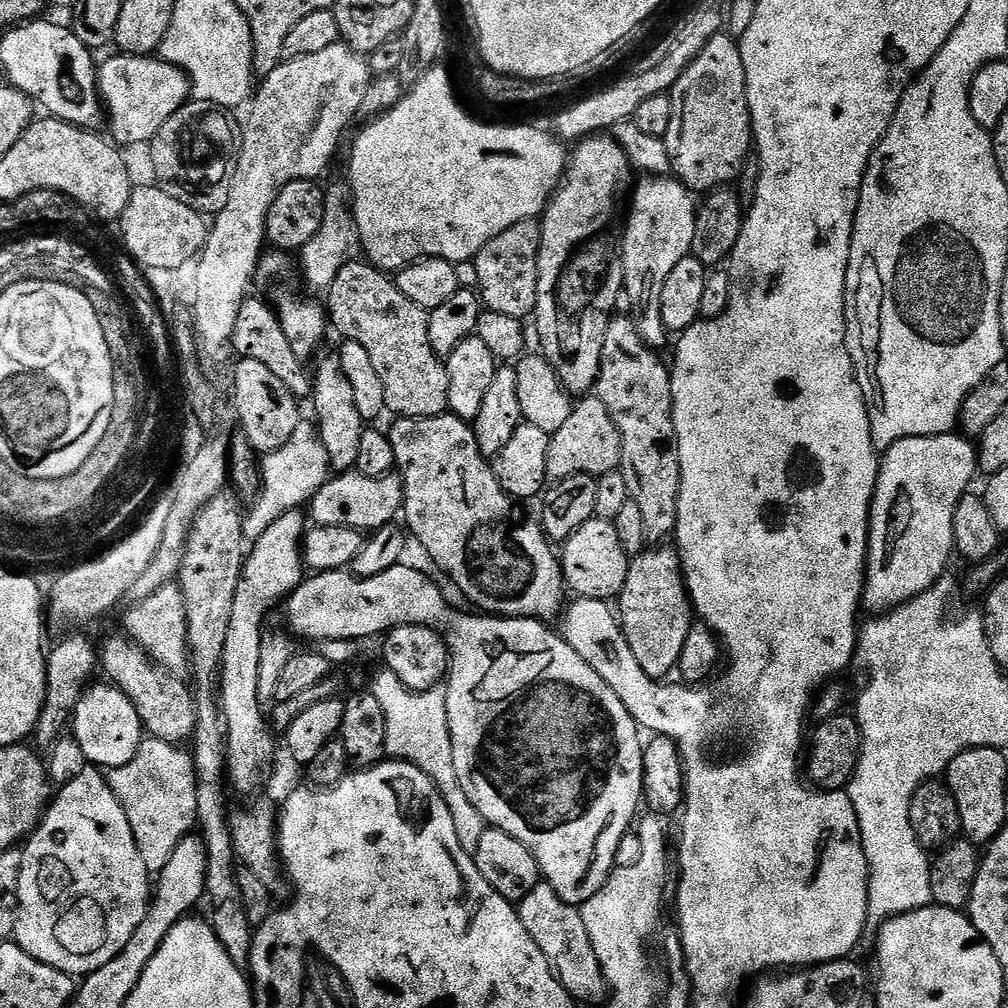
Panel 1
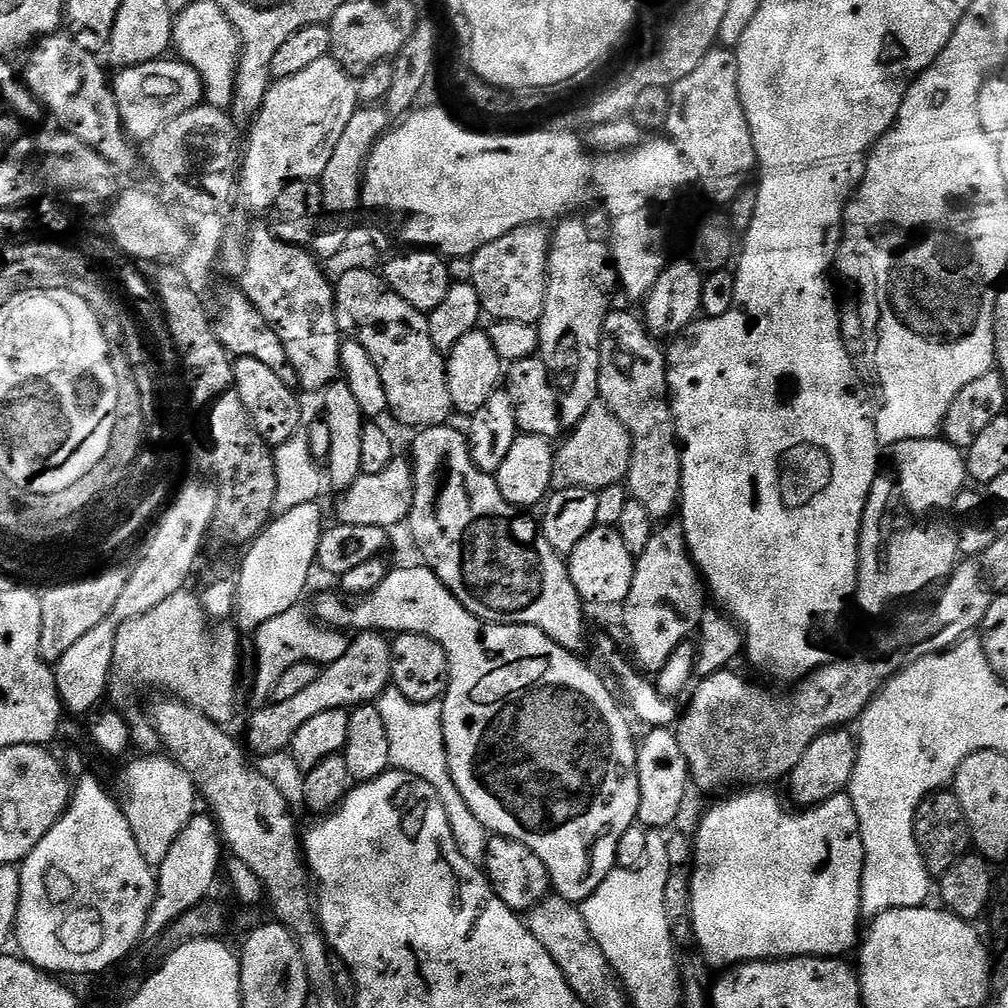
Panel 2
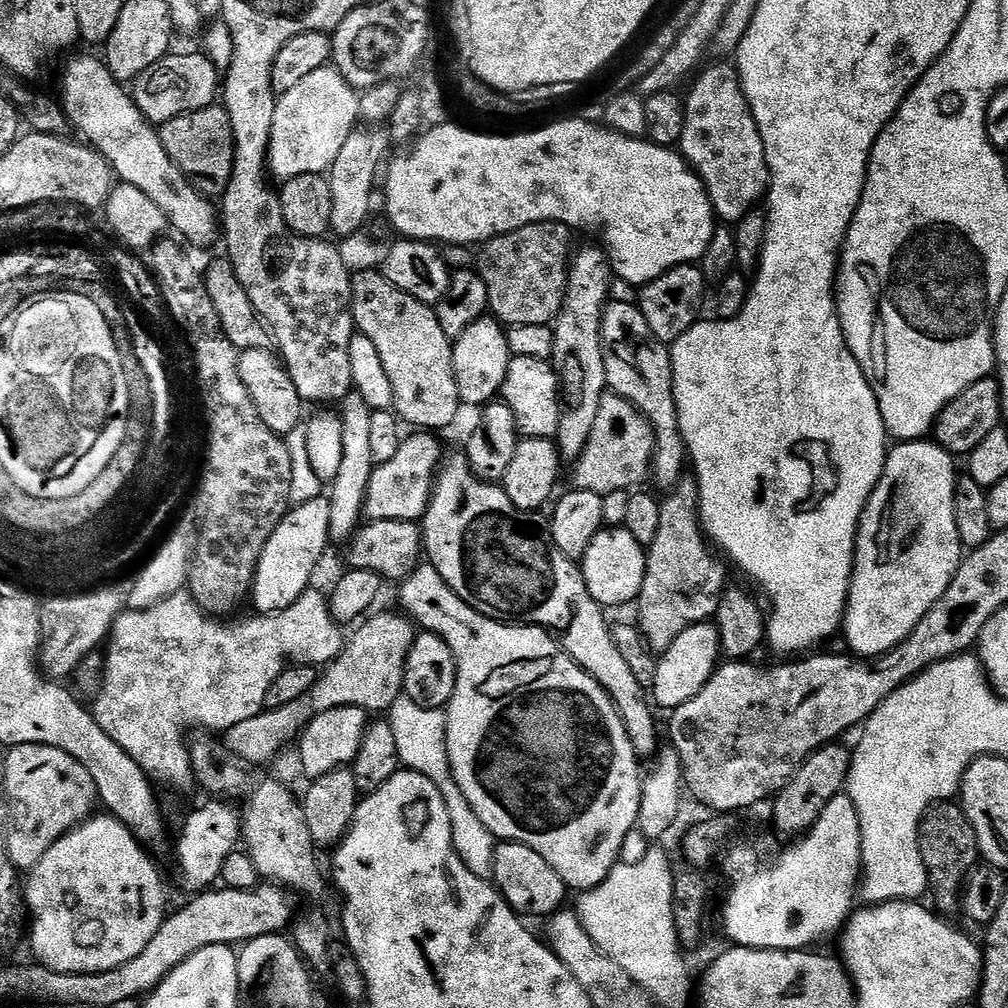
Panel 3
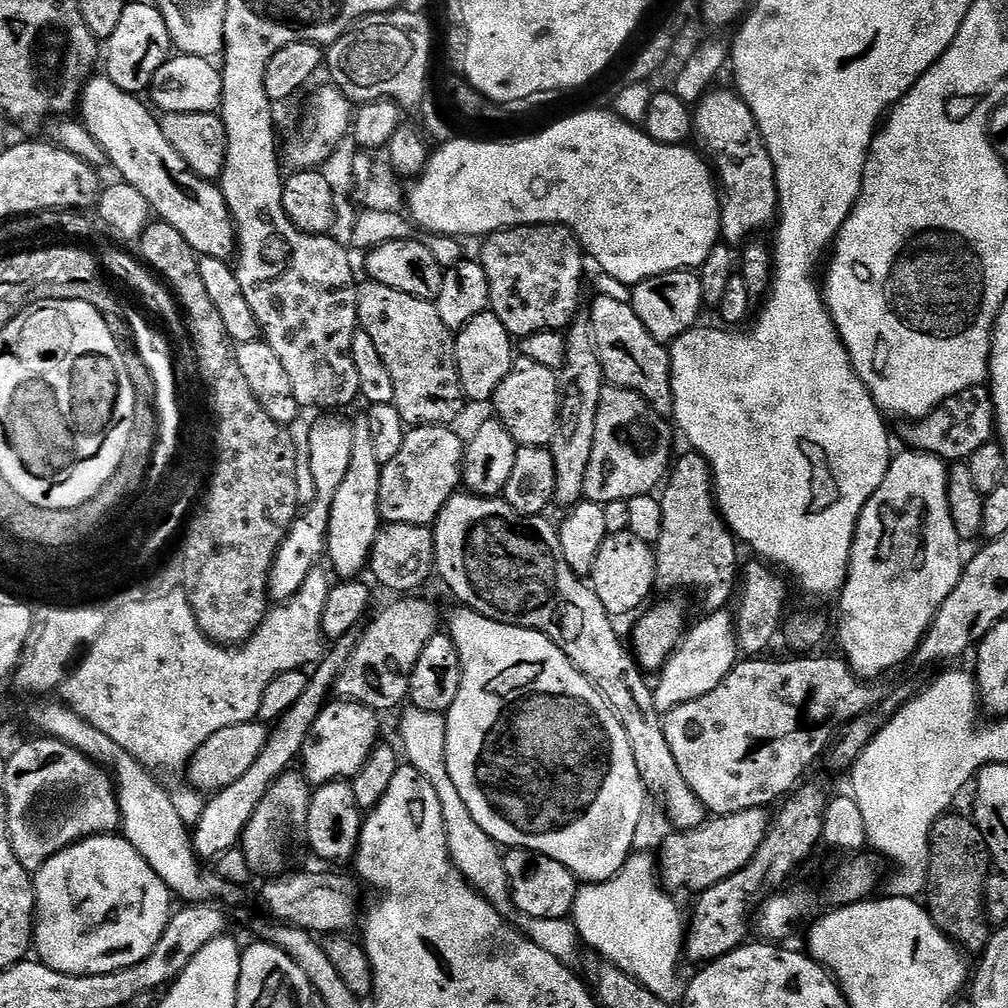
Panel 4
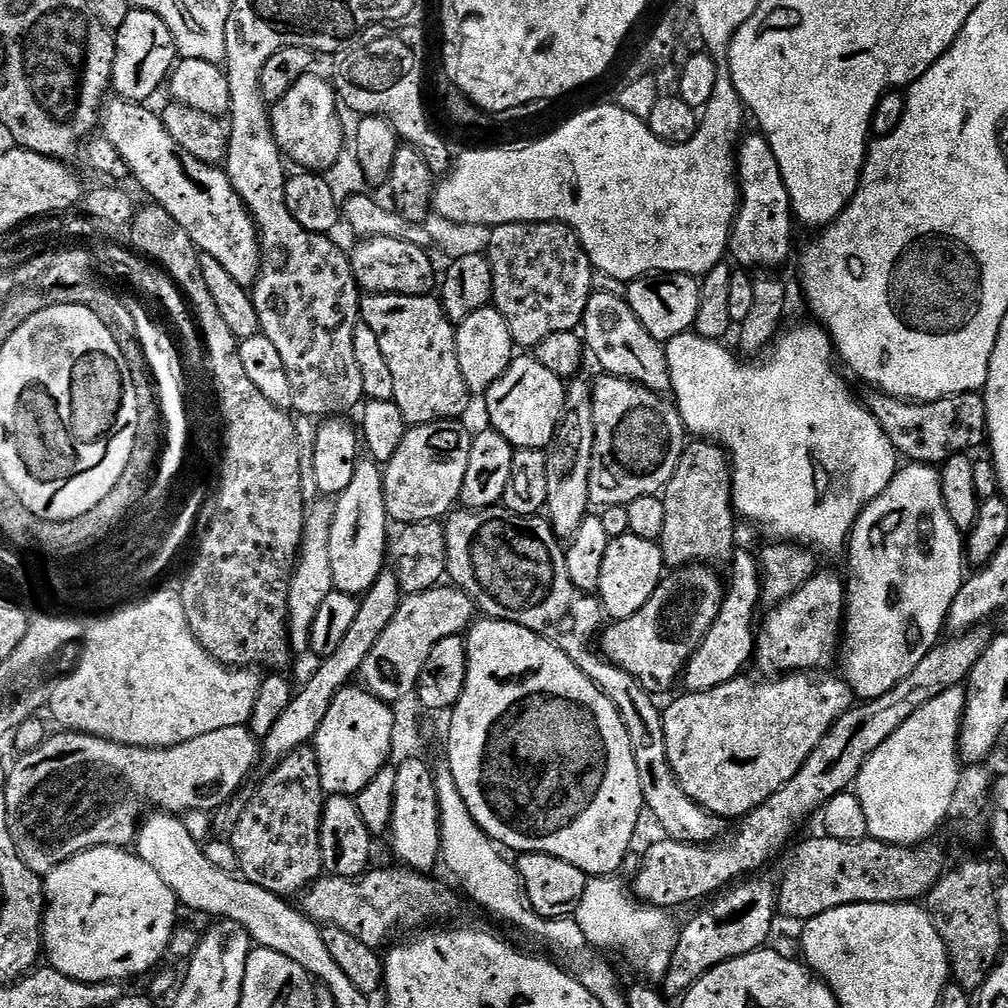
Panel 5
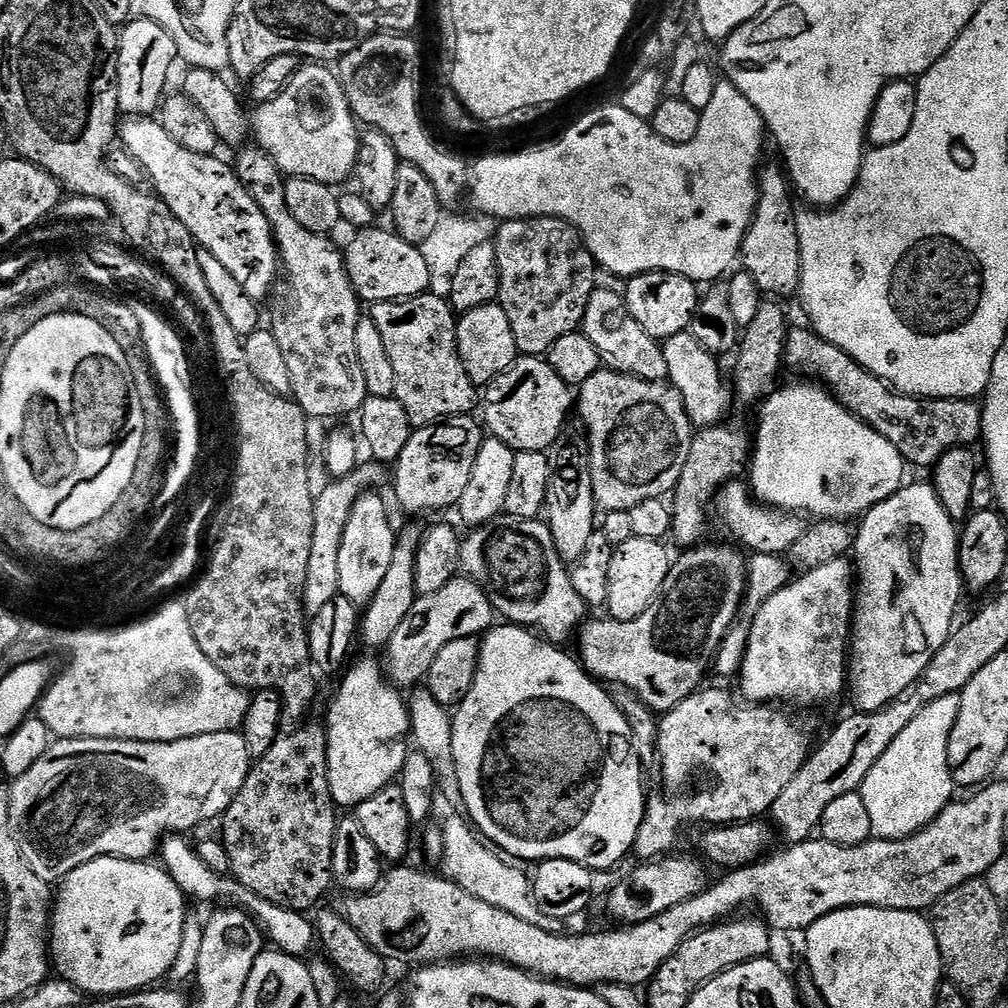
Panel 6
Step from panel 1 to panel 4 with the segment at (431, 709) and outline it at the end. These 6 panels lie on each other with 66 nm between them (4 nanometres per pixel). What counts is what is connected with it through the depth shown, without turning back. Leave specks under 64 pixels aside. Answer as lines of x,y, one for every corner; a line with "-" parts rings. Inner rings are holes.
411,706
405,707
403,712
404,717
400,720
400,740
404,743
402,756
428,779
430,786
434,786
434,794
438,794
438,802
442,802
442,818
446,822
446,842
452,864
468,879
474,891
488,899
503,916
511,917
514,912
512,883
506,874
501,845
492,840
478,822
474,822
474,814
466,810
466,802
462,802
462,794
458,794
458,786
454,786
454,778
450,778
450,770
446,766
447,719
441,713

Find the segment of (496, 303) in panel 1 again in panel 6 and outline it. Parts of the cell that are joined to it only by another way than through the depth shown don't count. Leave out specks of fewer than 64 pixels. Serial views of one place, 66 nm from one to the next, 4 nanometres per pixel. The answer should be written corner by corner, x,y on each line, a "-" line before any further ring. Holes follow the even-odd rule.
528,216
524,220
505,220
494,239
496,269
500,275
498,303
510,318
514,342
521,356
547,357
550,346
562,334
583,325
586,302
596,289
596,259
573,224
553,216

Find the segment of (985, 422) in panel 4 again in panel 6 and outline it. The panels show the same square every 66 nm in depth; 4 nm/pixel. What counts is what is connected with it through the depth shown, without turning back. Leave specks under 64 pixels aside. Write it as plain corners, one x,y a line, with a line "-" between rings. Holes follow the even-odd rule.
793,327
789,331
788,341
784,344
784,364
797,368
804,375
801,377
811,378
826,386
847,412
852,412
863,424
869,424
878,434
882,434
882,438
886,438
909,465
931,469
951,448
966,448
981,439
984,414
975,399
930,400
905,396
854,362
846,350
826,342
826,338
813,332
811,327
803,327

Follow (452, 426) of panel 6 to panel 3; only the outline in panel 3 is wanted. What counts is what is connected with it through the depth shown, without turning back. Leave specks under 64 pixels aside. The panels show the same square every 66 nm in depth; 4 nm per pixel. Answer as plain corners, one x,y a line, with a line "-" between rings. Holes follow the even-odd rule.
420,430
412,435
416,436
405,435
401,439
398,454
394,454
390,462
373,467
362,509
368,520
423,521
432,497
442,451
440,452
440,444
432,437
435,435
431,431

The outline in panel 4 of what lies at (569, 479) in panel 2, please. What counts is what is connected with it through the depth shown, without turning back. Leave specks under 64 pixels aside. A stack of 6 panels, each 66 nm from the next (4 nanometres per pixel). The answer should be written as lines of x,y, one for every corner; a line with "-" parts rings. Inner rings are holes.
605,386
598,406
598,422
594,426
594,450
590,450
590,466
586,466
583,499
606,505
610,502
630,501
636,496
655,493
665,483
674,463
674,455
672,456
674,428
669,421
668,425
664,420
667,419
661,413
655,412
648,405
646,398
642,398
637,392

